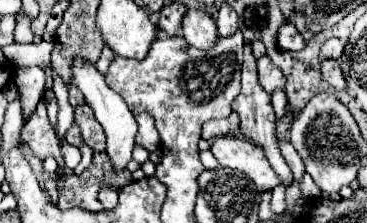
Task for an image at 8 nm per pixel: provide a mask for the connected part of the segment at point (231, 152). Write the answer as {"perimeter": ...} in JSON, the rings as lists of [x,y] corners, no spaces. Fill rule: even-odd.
{"perimeter":[[[237,136],[215,138],[211,144],[211,152],[221,166],[235,168],[247,178],[251,178],[259,192],[273,190],[277,184],[281,184],[281,180],[271,170],[267,158],[263,156],[263,148],[255,146],[249,140]]]}

